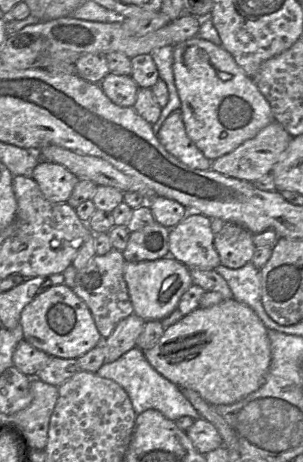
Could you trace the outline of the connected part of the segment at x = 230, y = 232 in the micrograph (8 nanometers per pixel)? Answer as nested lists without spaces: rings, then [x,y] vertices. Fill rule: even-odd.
[[[225,222],[214,234],[214,247],[220,258],[220,265],[238,269],[252,260],[256,247],[253,233],[233,222]]]

